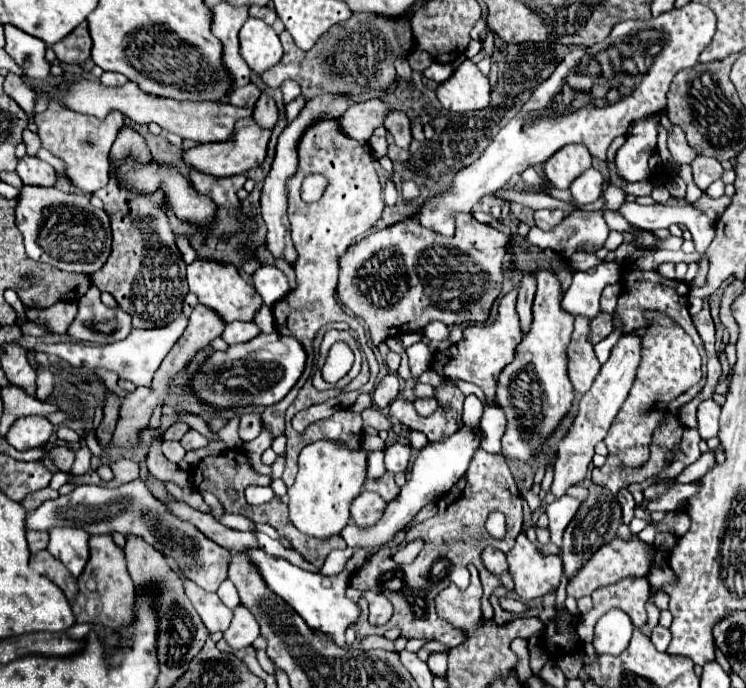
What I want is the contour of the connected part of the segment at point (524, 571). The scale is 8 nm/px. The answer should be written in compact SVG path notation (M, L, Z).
M524 533L518 535L516 547L508 553L510 573L514 575L516 593L522 599L536 599L558 587L562 575L560 555L544 557L526 539Z

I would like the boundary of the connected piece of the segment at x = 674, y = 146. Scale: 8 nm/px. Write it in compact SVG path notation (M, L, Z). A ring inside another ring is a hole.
M672 127L672 131L668 133L668 149L674 157L674 161L678 163L692 163L696 157L698 157L698 151L694 151L688 141L686 141L686 135L680 127Z

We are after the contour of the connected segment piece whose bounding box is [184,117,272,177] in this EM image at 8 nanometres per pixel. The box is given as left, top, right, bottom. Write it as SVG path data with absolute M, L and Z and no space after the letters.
M252 117L240 119L236 125L238 127L234 129L234 133L226 141L204 143L204 145L196 145L190 151L186 151L184 163L188 167L198 167L198 171L206 171L206 175L218 175L218 177L230 177L230 175L246 173L246 171L258 167L266 157L266 147L268 147L272 129L258 127L258 123L254 123Z

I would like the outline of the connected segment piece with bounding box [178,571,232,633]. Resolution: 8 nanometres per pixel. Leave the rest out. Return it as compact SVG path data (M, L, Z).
M178 571L178 575L184 581L186 587L186 595L192 601L194 609L198 611L198 615L202 617L204 625L208 627L210 633L216 631L226 631L230 621L232 621L232 611L218 599L216 593L208 593L202 587L198 587L196 583L192 583L190 579L184 579L184 575Z

